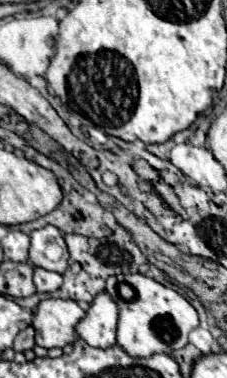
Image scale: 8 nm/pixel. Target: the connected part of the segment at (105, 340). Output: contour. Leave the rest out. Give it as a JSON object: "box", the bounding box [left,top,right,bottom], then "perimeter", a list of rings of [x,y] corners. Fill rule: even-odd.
{"box":[75,292,117,348],"perimeter":[[[101,292],[91,302],[87,314],[75,326],[77,334],[95,348],[109,348],[115,344],[117,330],[117,304],[107,292]]]}

